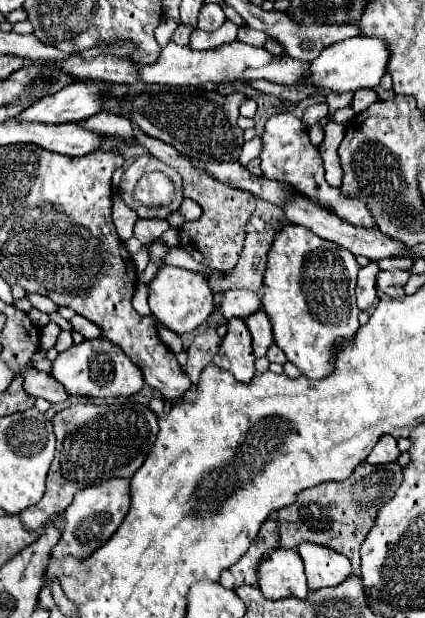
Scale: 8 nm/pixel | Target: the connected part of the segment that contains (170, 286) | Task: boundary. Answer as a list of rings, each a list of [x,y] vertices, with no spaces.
[[[165,266],[149,284],[149,306],[153,316],[161,324],[165,324],[169,330],[177,334],[185,334],[207,322],[207,318],[215,308],[215,302],[213,302],[213,290],[209,288],[209,280],[203,274],[177,266]]]

